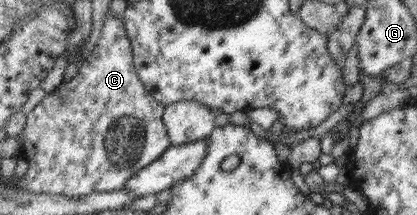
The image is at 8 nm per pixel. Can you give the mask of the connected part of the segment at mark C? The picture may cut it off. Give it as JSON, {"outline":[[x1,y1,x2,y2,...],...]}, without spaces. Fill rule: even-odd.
{"outline":[[106,16,102,27,102,36,98,39,96,47,90,51,85,59,85,64,80,67,80,71,71,77,68,81,63,81,57,88,51,92,46,92,42,101,38,103,31,112,26,115,26,126,20,134,17,135,20,139,20,157,23,157,28,162,28,170,25,175,18,180,18,187,24,191,31,193,46,193,64,195,67,197,80,197,94,193,104,193,114,190,124,190,126,182,130,177,158,159,163,151,171,144,167,134,166,126,164,125,162,116,165,106,159,101,156,101,149,91,142,85,142,82,137,78,134,64,132,64,132,45,130,38,123,26,123,18,114,16]]}

